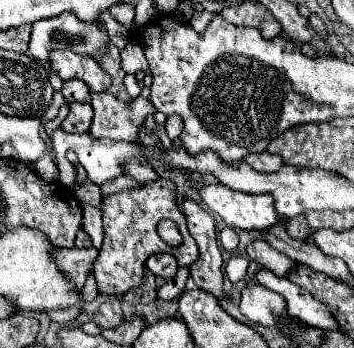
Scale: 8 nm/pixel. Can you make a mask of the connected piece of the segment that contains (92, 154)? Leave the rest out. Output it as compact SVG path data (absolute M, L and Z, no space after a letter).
M61 128L51 132L49 136L51 136L51 142L53 142L55 154L65 158L67 152L75 152L79 164L83 164L83 168L89 174L89 180L93 180L95 184L103 184L105 180L121 176L121 162L127 160L129 156L131 158L151 158L151 156L155 156L145 146L113 142L113 140L97 140L97 138L91 138L91 134L69 134L69 132L61 132Z

